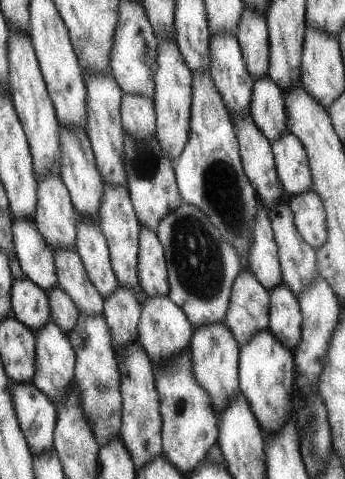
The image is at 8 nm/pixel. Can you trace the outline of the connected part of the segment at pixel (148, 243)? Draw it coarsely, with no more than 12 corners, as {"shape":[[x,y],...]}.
{"shape":[[139,225],[136,271],[141,291],[168,295],[168,273],[156,232]]}

